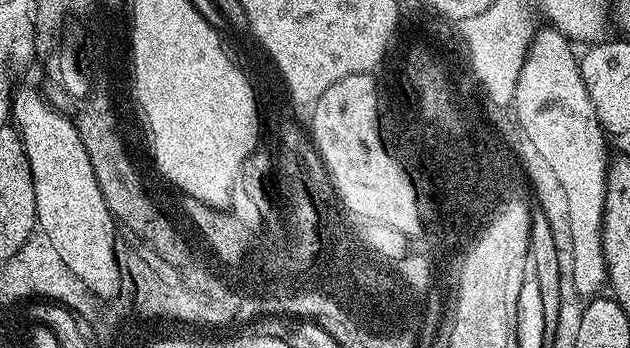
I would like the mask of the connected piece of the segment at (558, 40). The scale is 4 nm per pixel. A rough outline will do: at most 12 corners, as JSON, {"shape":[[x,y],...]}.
{"shape":[[540,29],[513,112],[556,165],[580,295],[607,281],[607,142],[569,39]]}

